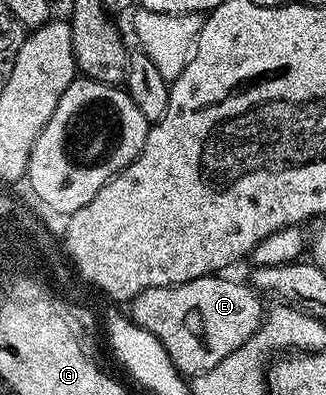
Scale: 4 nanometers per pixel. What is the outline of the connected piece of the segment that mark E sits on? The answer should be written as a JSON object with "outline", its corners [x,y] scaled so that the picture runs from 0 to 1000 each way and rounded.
{"outline":[[[644,699],[574,709],[534,724],[451,729],[426,739],[393,767],[390,795],[426,830],[448,833],[500,871],[525,916],[558,952],[601,952],[623,942],[647,942],[660,922],[672,922],[709,891],[752,873],[752,863],[801,825],[807,775],[804,747],[773,722],[712,714],[690,699]]]}

